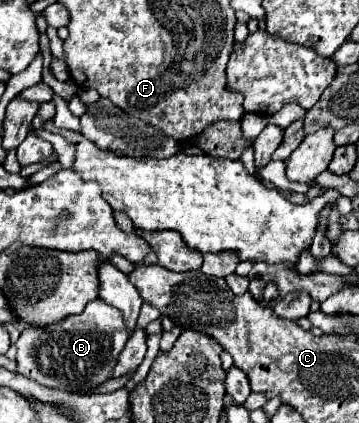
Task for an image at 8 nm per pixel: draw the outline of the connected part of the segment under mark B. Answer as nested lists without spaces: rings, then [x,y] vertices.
[[[97,298],[89,302],[81,314],[69,316],[69,320],[63,320],[61,324],[53,324],[53,328],[25,328],[17,340],[17,370],[47,388],[59,388],[73,394],[87,392],[109,378],[109,370],[113,370],[129,336],[123,314]]]

